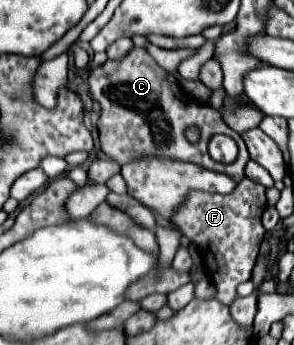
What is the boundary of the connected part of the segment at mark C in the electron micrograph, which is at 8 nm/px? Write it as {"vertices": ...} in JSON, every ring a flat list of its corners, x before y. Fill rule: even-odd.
{"vertices":[[133,46,123,58,107,60,103,66,93,66,89,70,87,84,91,100,101,106,101,116,97,120,101,150,119,164,127,164,129,160,135,160,143,154,153,154,215,168,217,172,237,176,237,182,245,176,243,170,249,162,249,152,243,138,225,124,215,108,193,100,179,86,167,82,165,70,145,52,145,48],[191,124,199,126,201,130,199,144,189,144,185,140,185,128],[215,134,227,134,237,142,239,156,235,162,221,164,209,156,207,144]]}

